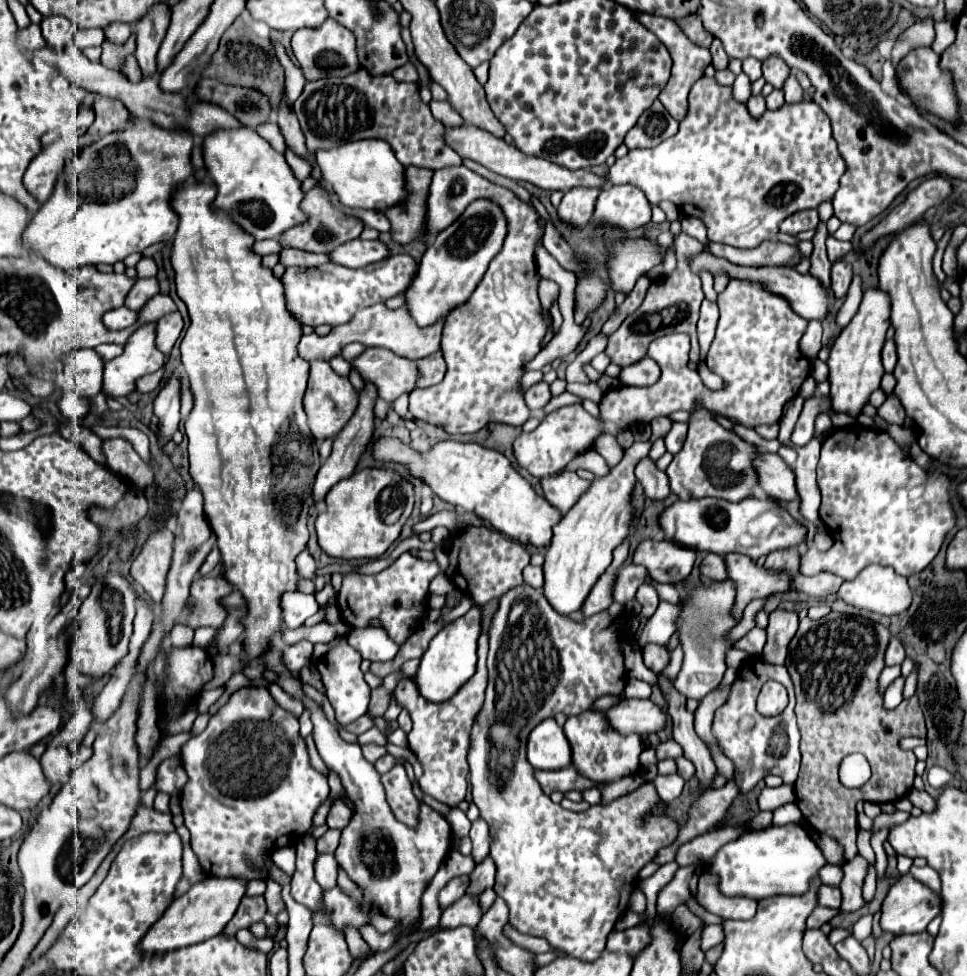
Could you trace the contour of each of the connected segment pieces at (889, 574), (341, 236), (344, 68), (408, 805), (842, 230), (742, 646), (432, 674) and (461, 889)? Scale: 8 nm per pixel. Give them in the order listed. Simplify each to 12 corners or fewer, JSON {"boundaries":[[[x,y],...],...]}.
{"boundaries":[[[868,566],[838,596],[860,610],[896,616],[910,608],[908,578]],[[328,186],[304,196],[308,224],[284,232],[286,248],[330,252],[364,230],[338,210]],[[328,18],[292,36],[306,80],[358,70],[354,34]],[[404,764],[382,776],[396,820],[416,828],[420,804]],[[842,223],[831,236],[840,241],[851,241],[856,227]],[[752,628],[734,646],[748,654],[762,654],[766,630]],[[480,606],[434,636],[412,676],[430,702],[476,670]],[[470,876],[452,878],[438,894],[440,908],[464,896]]]}

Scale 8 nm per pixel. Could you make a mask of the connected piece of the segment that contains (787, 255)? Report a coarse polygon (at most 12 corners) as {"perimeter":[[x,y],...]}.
{"perimeter":[[778,240],[756,248],[710,242],[710,252],[736,266],[796,266],[800,252]]}

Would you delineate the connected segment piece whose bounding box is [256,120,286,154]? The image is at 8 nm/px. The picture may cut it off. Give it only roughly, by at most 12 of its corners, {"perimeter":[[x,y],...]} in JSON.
{"perimeter":[[274,120],[256,128],[276,152],[284,154],[286,142]]}

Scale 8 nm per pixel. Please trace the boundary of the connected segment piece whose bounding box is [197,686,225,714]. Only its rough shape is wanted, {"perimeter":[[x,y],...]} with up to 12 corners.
{"perimeter":[[225,686],[205,691],[199,696],[198,712],[208,712],[223,694]]}

